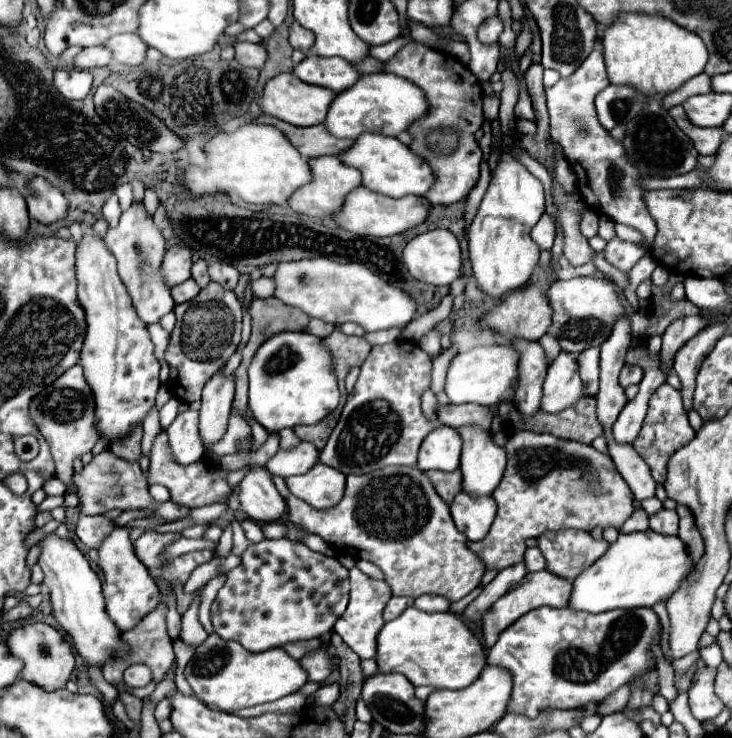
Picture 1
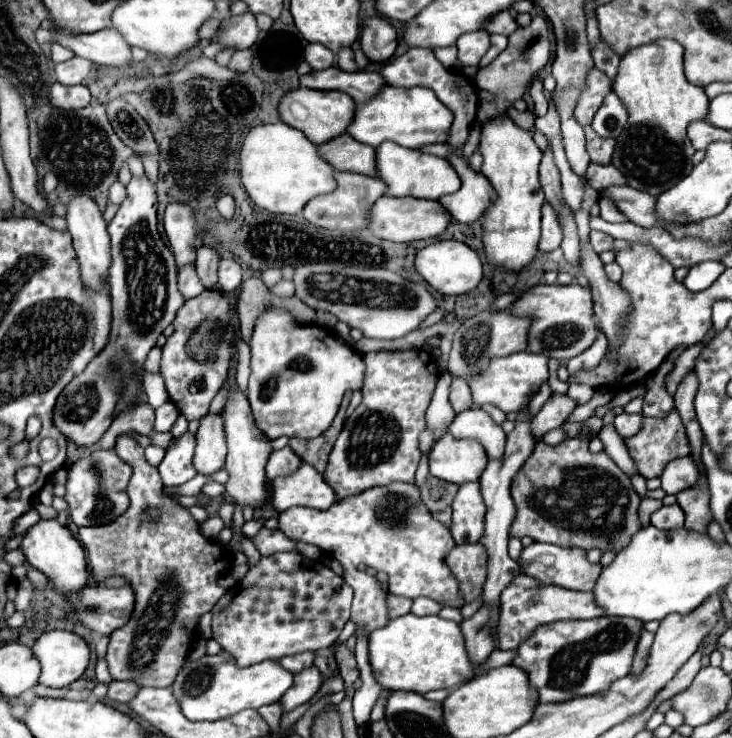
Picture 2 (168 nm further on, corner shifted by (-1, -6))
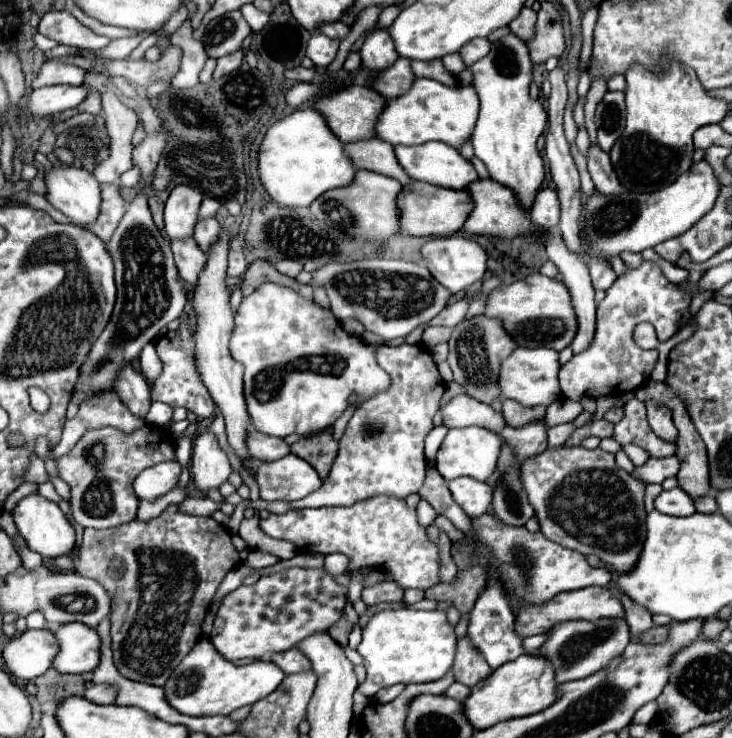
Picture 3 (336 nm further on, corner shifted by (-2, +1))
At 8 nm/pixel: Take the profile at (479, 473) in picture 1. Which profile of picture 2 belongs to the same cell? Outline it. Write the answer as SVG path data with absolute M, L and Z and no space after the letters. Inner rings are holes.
M483 409L461 411L449 425L449 433L457 439L475 439L483 445L489 461L499 461L505 451L505 433Z

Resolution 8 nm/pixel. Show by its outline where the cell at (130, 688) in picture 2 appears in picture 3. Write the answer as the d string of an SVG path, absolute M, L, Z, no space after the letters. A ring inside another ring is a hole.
M94 684L84 692L84 698L94 704L112 704L114 696L116 696L116 686L108 684Z

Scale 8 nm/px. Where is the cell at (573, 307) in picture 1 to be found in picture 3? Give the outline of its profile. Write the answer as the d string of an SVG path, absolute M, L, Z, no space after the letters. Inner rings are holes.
M530 274L510 286L500 286L484 298L484 316L498 318L504 330L514 338L518 346L538 348L546 346L556 352L570 346L576 336L576 316L570 302L570 292L566 286L544 274Z

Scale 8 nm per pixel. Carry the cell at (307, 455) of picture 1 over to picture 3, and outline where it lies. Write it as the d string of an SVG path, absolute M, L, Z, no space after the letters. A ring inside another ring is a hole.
M248 426L246 446L248 446L248 452L252 454L252 458L266 460L266 462L278 460L290 452L290 446L282 438L260 434L258 430L254 430L254 426Z

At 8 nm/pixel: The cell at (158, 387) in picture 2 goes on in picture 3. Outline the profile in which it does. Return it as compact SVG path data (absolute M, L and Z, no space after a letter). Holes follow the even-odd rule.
M152 342L140 354L140 368L142 368L142 374L146 376L148 382L154 382L160 376L160 372L162 372L162 362L160 362Z

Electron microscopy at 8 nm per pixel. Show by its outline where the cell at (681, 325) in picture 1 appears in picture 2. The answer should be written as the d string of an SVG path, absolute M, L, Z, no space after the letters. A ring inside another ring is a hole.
M677 347L669 357L659 365L659 369L649 377L647 381L647 393L643 403L643 415L645 417L665 417L673 409L673 397L665 389L665 377L673 371L673 365L677 357L685 351L685 347Z

